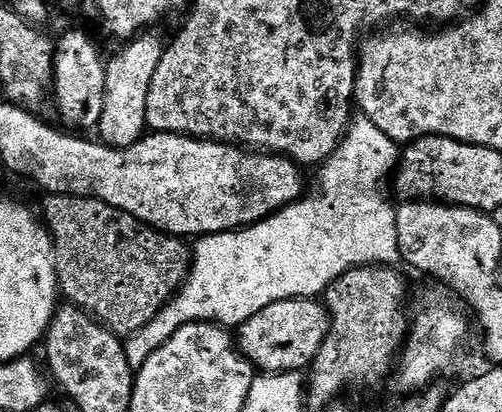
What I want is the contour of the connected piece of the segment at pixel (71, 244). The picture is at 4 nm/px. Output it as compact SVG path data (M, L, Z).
M48 195L47 201L43 204L43 212L41 208L41 216L47 225L47 231L51 233L52 240L55 241L55 269L59 275L60 293L70 303L74 304L82 312L88 312L93 319L98 320L111 332L120 338L130 338L134 332L141 331L149 322L153 322L153 318L157 318L157 314L166 304L170 304L171 297L183 287L187 281L187 271L191 269L192 249L187 248L182 239L178 236L169 236L165 232L158 232L156 228L150 228L145 222L141 222L137 218L133 218L129 214L125 214L121 210L117 210L113 206L109 206L100 200L93 198L81 198L80 196L53 196Z

